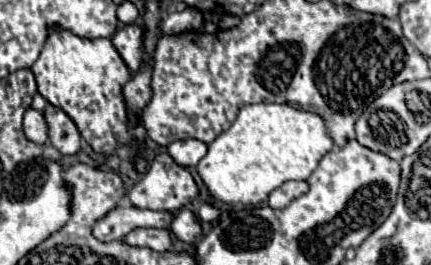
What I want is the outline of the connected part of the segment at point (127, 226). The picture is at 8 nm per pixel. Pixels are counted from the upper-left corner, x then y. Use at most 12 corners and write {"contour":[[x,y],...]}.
{"contour":[[124,197],[93,225],[103,243],[135,227],[167,227],[171,213],[137,209]]}

